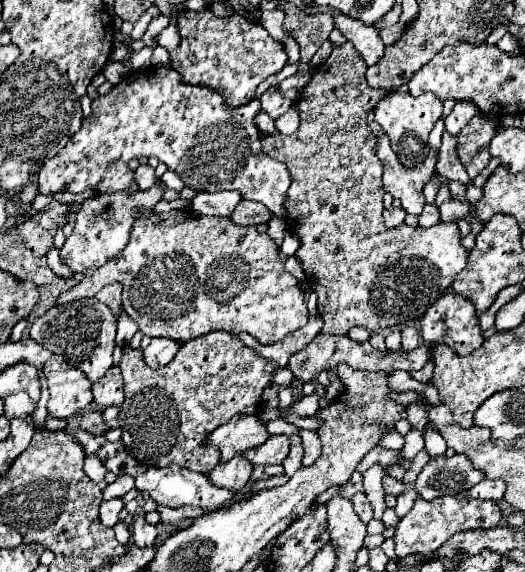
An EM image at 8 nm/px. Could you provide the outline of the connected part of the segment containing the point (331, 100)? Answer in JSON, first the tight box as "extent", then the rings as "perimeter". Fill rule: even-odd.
{"extent":[261,42,469,334],"perimeter":[[[353,42],[337,46],[331,56],[315,68],[309,84],[299,94],[299,130],[291,136],[263,138],[261,142],[265,154],[283,162],[291,174],[285,210],[289,228],[301,241],[295,255],[303,264],[311,290],[319,296],[317,310],[325,322],[321,330],[323,334],[347,334],[353,326],[377,332],[421,318],[465,268],[469,256],[469,250],[461,244],[461,234],[455,224],[439,222],[429,230],[411,228],[407,224],[397,228],[383,226],[383,162],[375,152],[377,136],[369,130],[367,116],[375,110],[377,102],[395,90],[373,90],[365,80],[365,70],[365,60],[357,54]]]}

